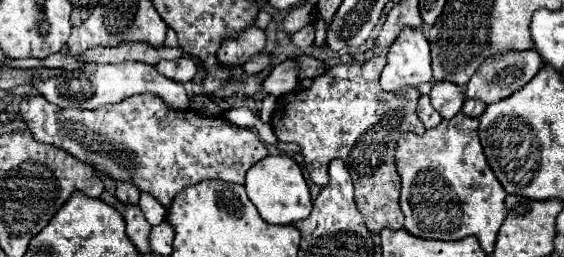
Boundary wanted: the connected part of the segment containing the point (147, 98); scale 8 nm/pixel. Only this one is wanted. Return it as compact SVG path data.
M142 93L128 97L114 105L98 107L96 111L86 109L58 109L56 105L48 103L42 95L26 97L20 103L18 113L22 115L28 131L34 135L36 141L50 143L66 153L74 155L80 161L88 161L96 171L102 171L106 177L114 181L128 181L136 189L150 193L156 197L166 209L170 209L176 195L180 195L186 187L196 185L204 179L220 179L228 183L244 185L246 171L268 155L266 145L258 139L258 135L246 127L230 125L230 121L222 117L208 117L194 109L174 109L164 105L158 95Z

